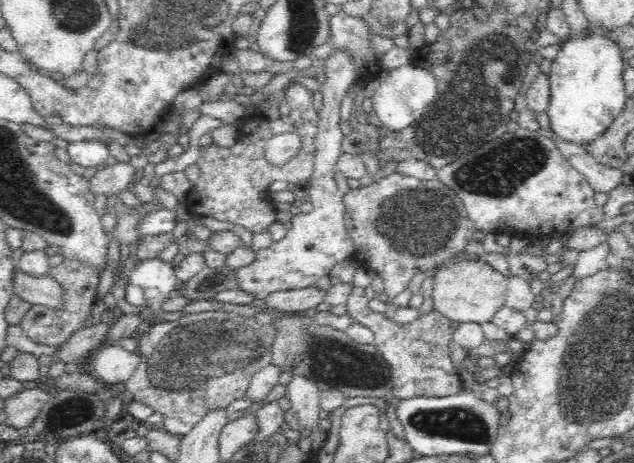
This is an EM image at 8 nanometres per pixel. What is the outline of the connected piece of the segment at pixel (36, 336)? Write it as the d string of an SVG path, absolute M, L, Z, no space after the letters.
M64 260L60 265L50 268L49 274L64 290L62 307L50 309L46 306L31 306L19 326L34 343L58 347L66 343L77 331L94 325L90 323L90 320L92 306L96 304L99 279L90 266L82 266L76 260Z

